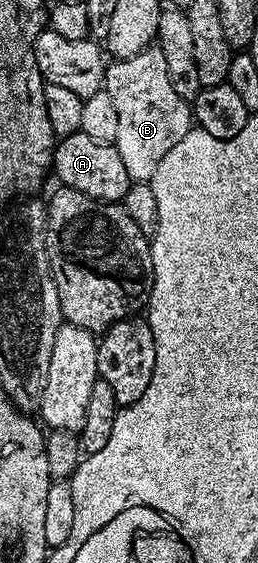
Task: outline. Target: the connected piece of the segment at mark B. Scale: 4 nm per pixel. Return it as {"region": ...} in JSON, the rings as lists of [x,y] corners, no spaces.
{"region":[[[159,47],[143,49],[133,57],[113,60],[104,71],[104,88],[118,111],[118,139],[115,147],[122,155],[122,163],[133,182],[151,182],[162,155],[178,144],[178,139],[193,128],[194,118],[182,95],[174,92],[170,74],[166,71],[166,58]]]}

